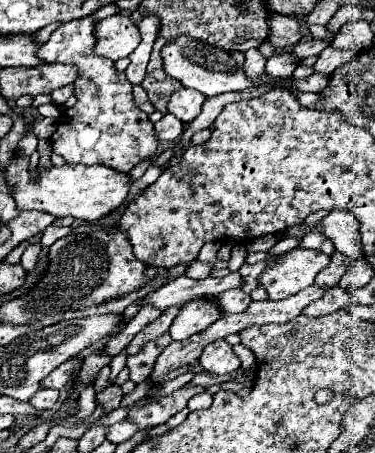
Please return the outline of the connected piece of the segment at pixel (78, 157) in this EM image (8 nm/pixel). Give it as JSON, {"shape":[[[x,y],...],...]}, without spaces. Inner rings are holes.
{"shape":[[[82,18],[58,26],[50,40],[42,44],[36,56],[42,62],[52,58],[54,62],[70,62],[78,66],[80,76],[74,82],[78,102],[64,110],[58,122],[50,144],[56,154],[68,162],[82,164],[104,164],[118,172],[130,172],[136,164],[146,158],[152,158],[158,150],[158,138],[154,134],[154,124],[148,120],[132,100],[132,84],[124,72],[114,68],[114,62],[102,56],[96,56],[96,20]]]}

